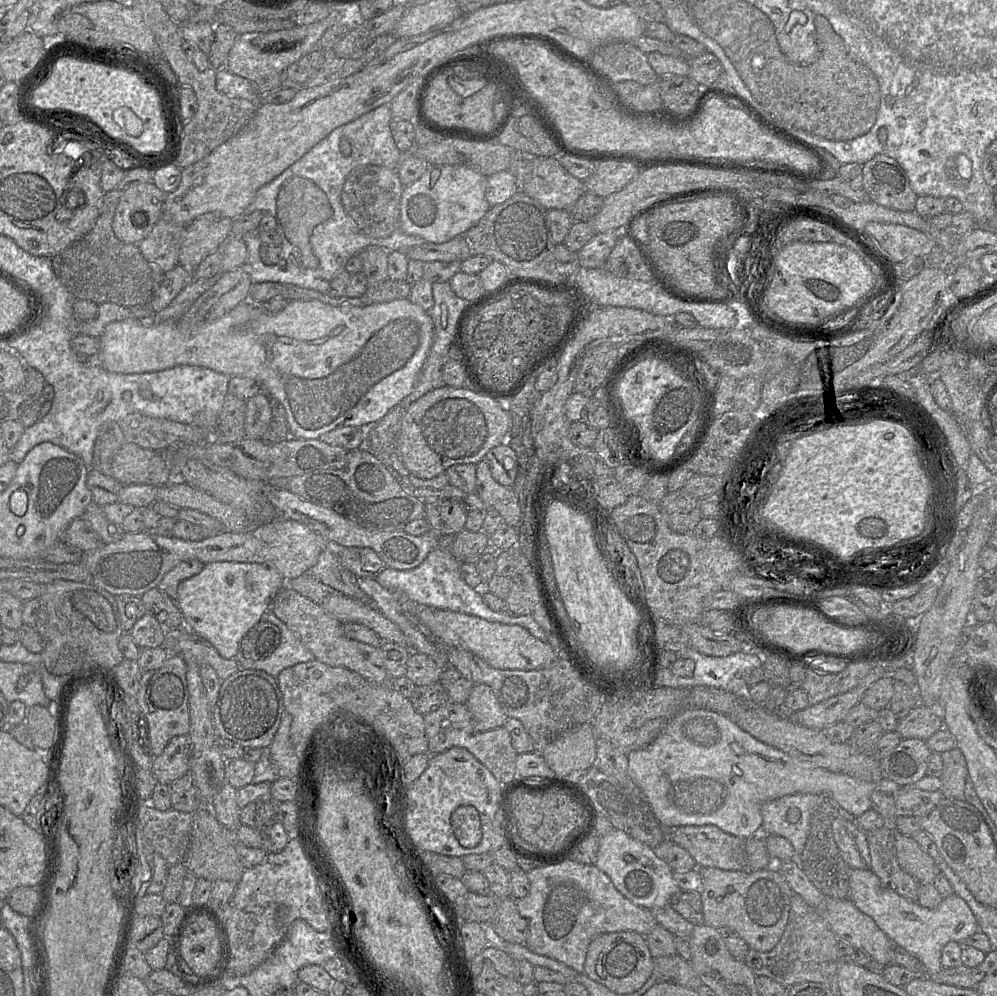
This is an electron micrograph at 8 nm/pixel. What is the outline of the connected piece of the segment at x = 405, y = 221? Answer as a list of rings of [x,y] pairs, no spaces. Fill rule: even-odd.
[[[430,165],[418,180],[403,189],[399,228],[429,243],[445,243],[475,226],[489,211],[486,187],[487,177],[466,166]]]

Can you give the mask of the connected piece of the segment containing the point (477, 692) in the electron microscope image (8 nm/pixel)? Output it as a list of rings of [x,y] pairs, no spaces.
[[[474,684],[465,704],[477,731],[503,726],[508,718],[493,690],[486,684]]]

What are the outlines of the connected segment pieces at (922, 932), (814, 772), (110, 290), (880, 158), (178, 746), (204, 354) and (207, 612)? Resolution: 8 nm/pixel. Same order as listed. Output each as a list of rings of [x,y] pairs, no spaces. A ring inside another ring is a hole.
[[[849,869],[848,899],[870,916],[894,944],[915,955],[922,963],[920,975],[929,978],[937,978],[943,968],[941,954],[948,942],[963,942],[979,930],[972,910],[955,893],[944,898],[937,908],[928,909],[885,887],[871,869]]]
[[[699,707],[686,708],[678,712],[667,722],[651,744],[630,751],[627,757],[630,777],[641,789],[655,818],[664,829],[712,824],[724,832],[743,839],[761,836],[763,821],[761,806],[769,800],[795,793],[825,795],[853,816],[859,817],[871,808],[870,796],[874,790],[893,794],[901,787],[895,783],[886,783],[885,780],[882,782],[860,780],[848,774],[832,772],[809,762],[803,762],[756,739],[727,715]]]
[[[117,188],[105,193],[101,212],[90,232],[52,258],[55,275],[76,299],[98,305],[147,306],[163,280],[166,272],[149,263],[137,244],[125,243],[113,232],[113,218],[123,192]]]
[[[877,154],[862,165],[862,172],[863,189],[869,194],[870,200],[896,210],[914,211],[918,195],[912,190],[906,172],[895,159],[884,154]]]
[[[188,735],[174,736],[166,745],[163,752],[156,756],[151,769],[158,782],[171,784],[174,780],[189,773],[189,738]]]
[[[409,299],[366,307],[332,306],[319,300],[293,300],[277,314],[269,314],[262,305],[247,300],[225,316],[190,331],[181,331],[177,321],[153,323],[130,318],[112,322],[99,337],[99,355],[101,366],[112,373],[137,374],[194,365],[229,377],[254,379],[263,392],[283,405],[291,437],[320,439],[339,427],[367,429],[399,405],[412,392],[418,380],[433,335],[431,316]]]
[[[209,562],[200,573],[184,579],[177,587],[176,604],[180,609],[184,626],[205,638],[223,658],[235,658],[243,636],[270,609],[275,595],[286,585],[286,580],[273,566],[244,562]]]

